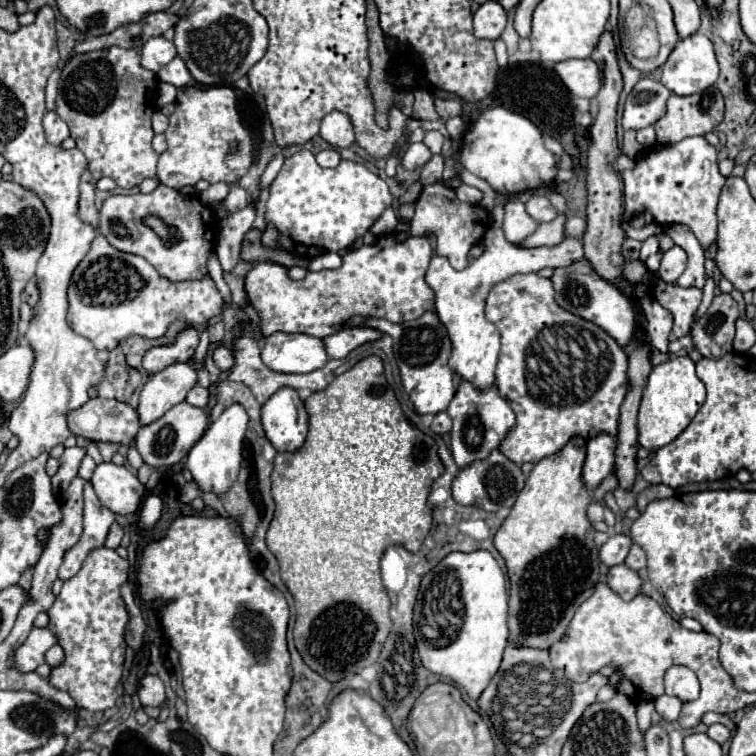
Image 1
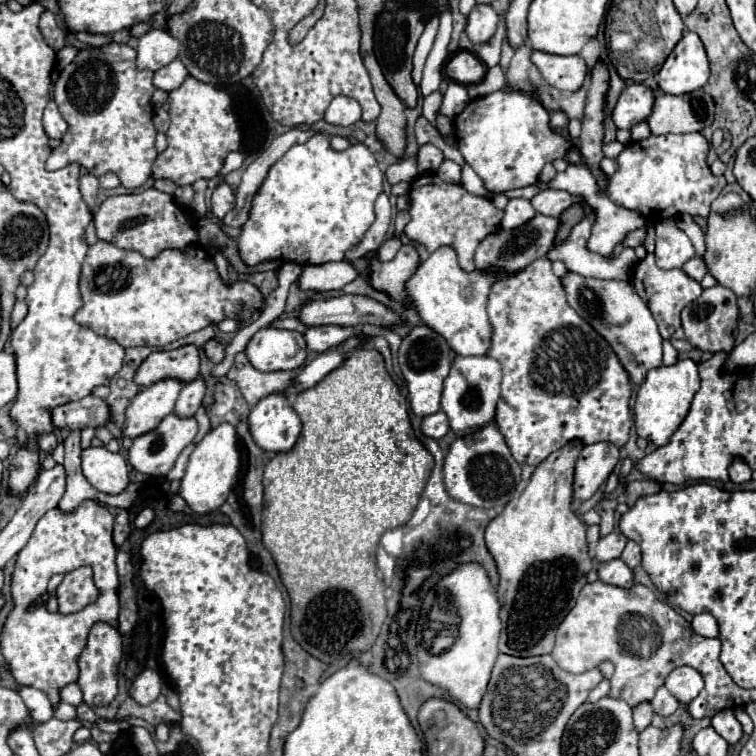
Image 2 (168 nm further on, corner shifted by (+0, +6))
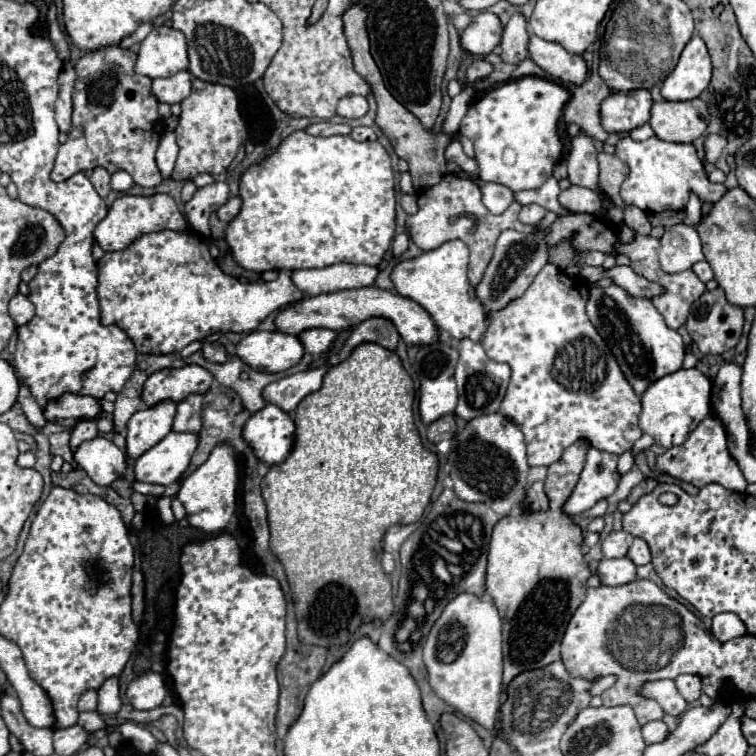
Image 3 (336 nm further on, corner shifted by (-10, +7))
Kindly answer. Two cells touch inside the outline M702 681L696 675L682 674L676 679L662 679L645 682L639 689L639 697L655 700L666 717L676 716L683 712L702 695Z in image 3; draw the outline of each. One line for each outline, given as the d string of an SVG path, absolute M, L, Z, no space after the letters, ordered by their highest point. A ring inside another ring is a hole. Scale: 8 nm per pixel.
M679 675L674 679L674 683L676 683L678 691L683 696L684 700L686 700L686 703L689 703L690 705L698 700L703 694L701 678L696 675Z
M674 679L645 682L639 689L639 697L655 700L655 703L658 703L665 712L666 717L672 714L676 716L675 719L680 718L683 712L691 706L678 691Z

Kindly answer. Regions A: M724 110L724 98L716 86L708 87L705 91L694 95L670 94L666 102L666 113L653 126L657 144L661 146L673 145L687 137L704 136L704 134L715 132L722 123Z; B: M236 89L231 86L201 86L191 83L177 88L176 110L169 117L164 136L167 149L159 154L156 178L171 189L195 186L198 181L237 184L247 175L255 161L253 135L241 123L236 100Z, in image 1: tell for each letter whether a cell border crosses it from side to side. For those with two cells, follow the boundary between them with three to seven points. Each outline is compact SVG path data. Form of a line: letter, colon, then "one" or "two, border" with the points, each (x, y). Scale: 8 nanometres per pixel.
A: one
B: one

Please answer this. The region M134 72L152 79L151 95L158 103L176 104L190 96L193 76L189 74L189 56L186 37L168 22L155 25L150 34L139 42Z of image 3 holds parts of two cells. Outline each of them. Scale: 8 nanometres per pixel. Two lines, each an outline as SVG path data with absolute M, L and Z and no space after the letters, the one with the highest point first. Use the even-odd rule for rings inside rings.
M168 22L155 25L139 42L134 72L152 81L188 71L189 56L186 37Z
M189 71L178 72L177 75L155 79L151 84L151 95L158 103L176 104L190 96L193 76Z

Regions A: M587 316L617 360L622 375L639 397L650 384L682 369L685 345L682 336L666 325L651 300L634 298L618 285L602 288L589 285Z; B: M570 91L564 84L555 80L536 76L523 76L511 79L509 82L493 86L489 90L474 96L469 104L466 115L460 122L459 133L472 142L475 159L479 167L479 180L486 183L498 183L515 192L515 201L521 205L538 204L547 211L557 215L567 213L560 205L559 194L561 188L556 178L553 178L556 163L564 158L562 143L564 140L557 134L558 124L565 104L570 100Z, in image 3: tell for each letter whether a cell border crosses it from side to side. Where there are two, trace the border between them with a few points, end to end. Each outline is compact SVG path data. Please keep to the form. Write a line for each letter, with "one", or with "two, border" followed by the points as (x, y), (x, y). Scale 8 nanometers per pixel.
A: one
B: two, border (552, 177), (539, 187), (522, 189), (515, 193)

